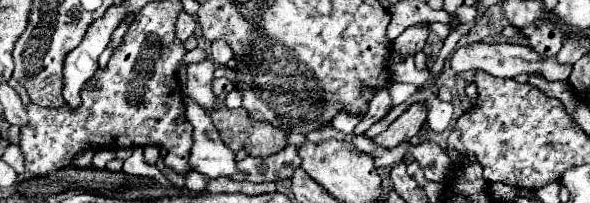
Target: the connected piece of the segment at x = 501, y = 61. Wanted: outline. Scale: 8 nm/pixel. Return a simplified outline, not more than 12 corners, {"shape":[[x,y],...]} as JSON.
{"shape":[[472,43],[450,55],[454,73],[482,69],[494,77],[542,73],[566,81],[558,65],[514,43]]}

